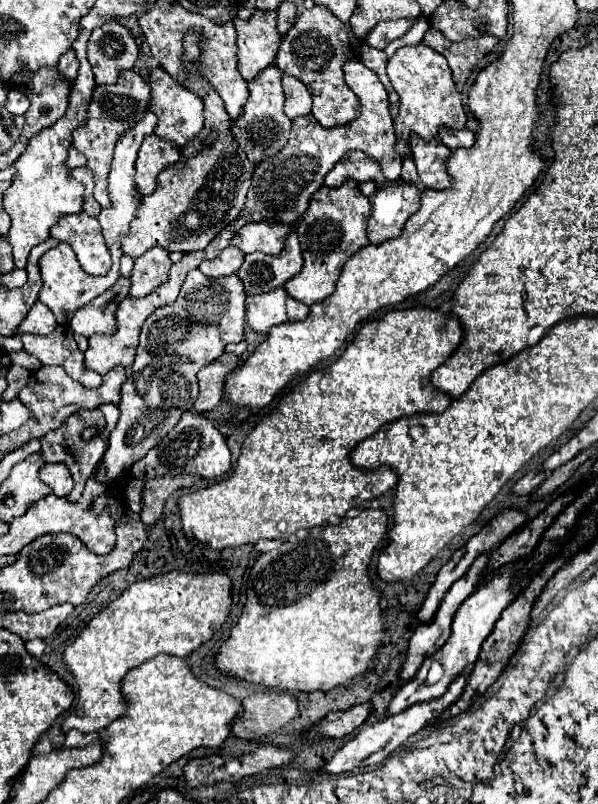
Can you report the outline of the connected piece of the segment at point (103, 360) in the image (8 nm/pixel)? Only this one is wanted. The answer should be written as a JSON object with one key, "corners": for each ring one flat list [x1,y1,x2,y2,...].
{"corners":[[220,231,220,233,214,237,214,241,212,241,204,251,186,253,178,263,172,265,172,269,170,269,170,273,168,273,168,281,166,281,164,285,156,287,152,293,148,293,148,297,138,297,138,299,136,299,136,297,126,297,126,299,120,303,118,311,116,311,116,321,118,321,116,333,114,333,114,335,94,335,94,337,90,337,90,345,88,345,88,349,84,351,84,367,86,367,86,369,92,369,92,371,96,371,96,373,100,373,100,375,106,375,106,373,108,373,110,369,114,369,116,365,122,365,124,369,128,369,128,367,132,365,132,361,134,361,136,347,138,347,140,327,142,327,142,323,146,321,146,317,148,317,154,309,158,309,158,307,162,307,162,305,174,303,174,301,176,301,176,295,178,295,178,291,180,291,180,287,182,287,182,283,184,283,184,279,186,279,186,273,192,271,192,269,196,269,202,261,218,257,218,255,230,245,230,239,234,237,234,233,236,233,236,231]]}

